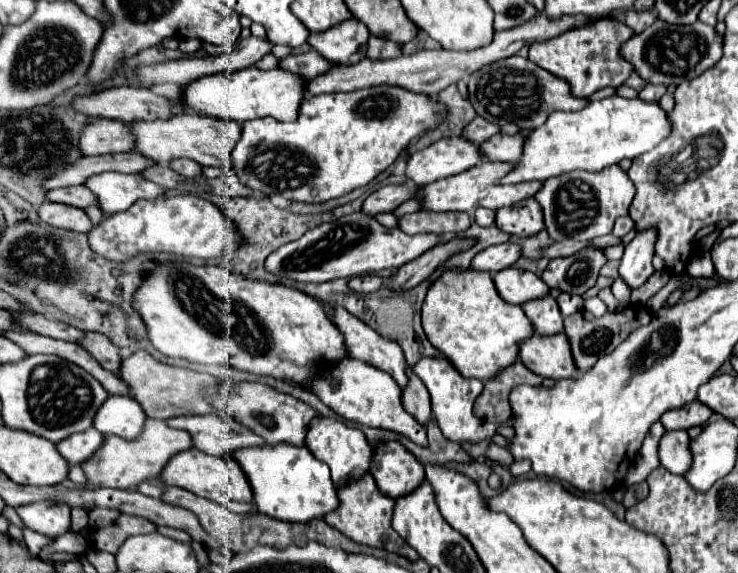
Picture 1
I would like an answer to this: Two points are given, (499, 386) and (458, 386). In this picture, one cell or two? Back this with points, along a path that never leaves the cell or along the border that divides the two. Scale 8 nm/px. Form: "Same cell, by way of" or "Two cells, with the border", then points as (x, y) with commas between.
Two cells, with the border (483, 382), (483, 391), (480, 393), (480, 396), (475, 400), (473, 406), (474, 413), (480, 419), (487, 420), (487, 422), (504, 424)

